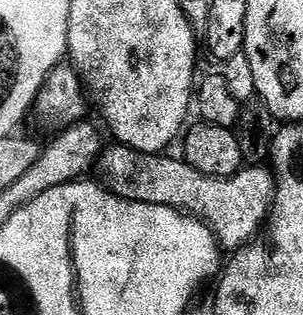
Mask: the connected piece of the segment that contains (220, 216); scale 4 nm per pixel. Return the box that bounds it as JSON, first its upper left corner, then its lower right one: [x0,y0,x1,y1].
[94,142,274,248]

